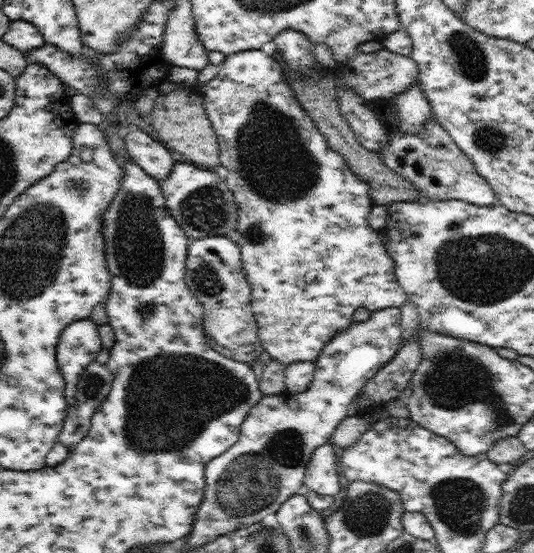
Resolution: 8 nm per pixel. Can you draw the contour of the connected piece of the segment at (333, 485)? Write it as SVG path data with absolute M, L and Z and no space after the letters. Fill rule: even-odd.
M331 440L321 444L310 458L303 484L317 494L335 496L339 492L339 480L342 478L337 471L338 459L338 452Z

